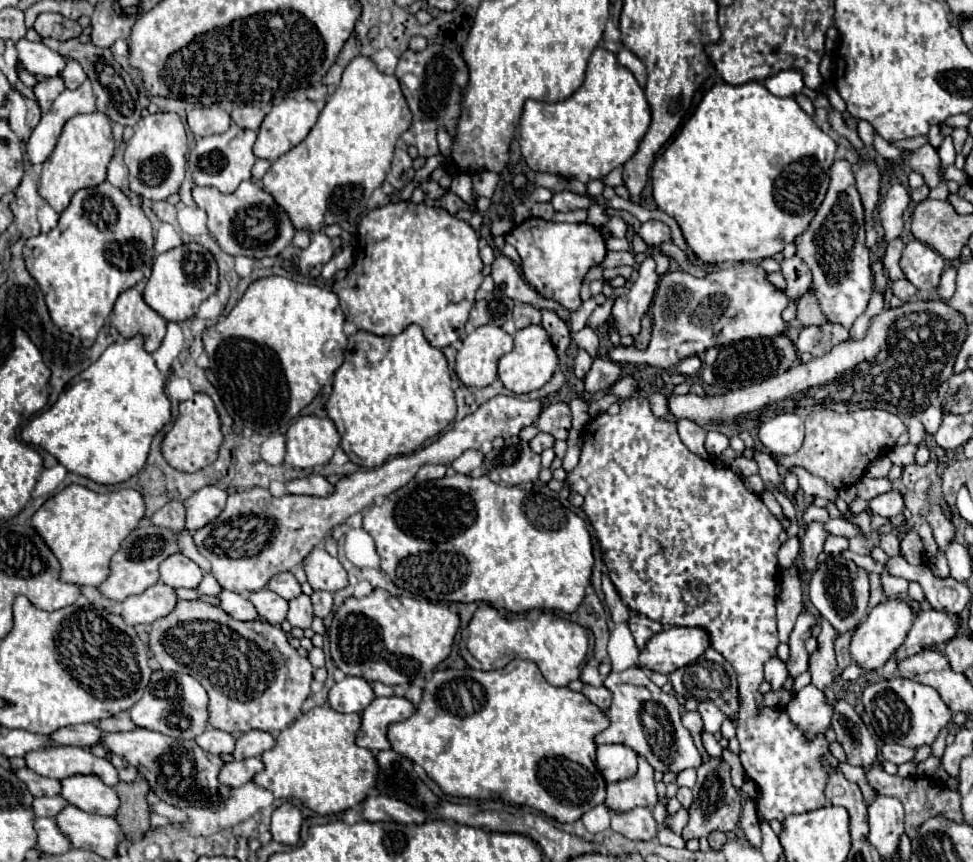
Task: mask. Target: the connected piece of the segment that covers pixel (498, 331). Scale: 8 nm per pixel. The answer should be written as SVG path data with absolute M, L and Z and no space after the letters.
M487 323L477 327L473 333L469 333L463 339L463 347L457 351L457 377L467 385L467 387L487 387L497 379L497 363L499 359L513 349L513 337L505 333L499 325Z

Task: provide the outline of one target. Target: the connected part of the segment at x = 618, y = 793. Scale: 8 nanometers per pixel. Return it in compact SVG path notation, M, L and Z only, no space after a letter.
M639 757L639 771L633 779L607 785L605 805L611 811L625 813L635 807L653 809L655 803L657 803L657 791L653 781L653 767L641 757Z

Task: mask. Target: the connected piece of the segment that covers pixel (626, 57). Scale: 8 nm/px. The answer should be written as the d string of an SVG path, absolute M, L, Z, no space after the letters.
M619 49L617 51L617 61L625 67L625 69L629 69L633 75L635 75L635 79L639 81L639 85L641 87L645 87L645 79L647 79L647 71L645 71L645 65L639 61L639 57L635 55L635 53L631 53L629 49Z

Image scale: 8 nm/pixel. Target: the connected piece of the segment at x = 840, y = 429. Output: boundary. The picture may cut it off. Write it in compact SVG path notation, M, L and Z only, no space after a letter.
M823 409L823 411L811 413L805 419L803 447L793 455L787 455L775 461L787 469L793 465L799 465L807 469L809 473L823 477L835 489L837 487L841 489L841 487L857 483L857 479L863 477L865 469L877 457L885 455L889 449L895 447L895 441L903 431L905 431L903 421L889 411L859 409L859 411L837 413L831 409Z

